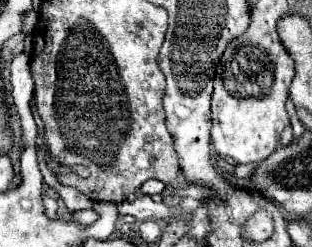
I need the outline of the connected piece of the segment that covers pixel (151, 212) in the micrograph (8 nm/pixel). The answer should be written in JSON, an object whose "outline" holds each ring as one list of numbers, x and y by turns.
{"outline":[[141,197,141,199,135,199,133,203,129,201,123,201,117,205,117,211,119,215,133,215,137,221,147,221,147,219,163,219,167,223,173,221,173,211,169,209,169,205,165,205,163,201,155,203,151,197]]}

